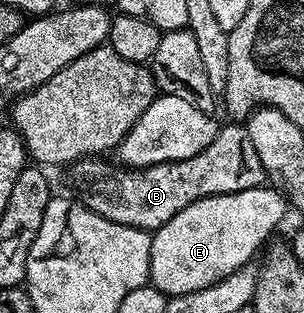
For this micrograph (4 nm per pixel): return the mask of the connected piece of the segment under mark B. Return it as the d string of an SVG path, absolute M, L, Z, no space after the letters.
M240 123L221 124L216 138L190 159L167 161L145 169L115 167L108 173L104 159L85 159L71 166L72 181L76 184L79 200L102 219L122 223L126 227L155 231L161 229L182 207L190 207L198 199L223 193L237 193L259 189L265 184L266 174L254 143L250 143L247 128Z

